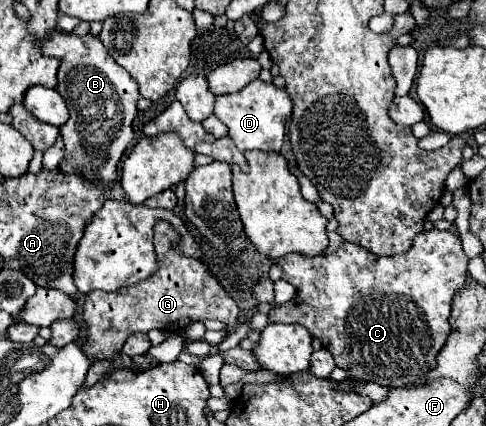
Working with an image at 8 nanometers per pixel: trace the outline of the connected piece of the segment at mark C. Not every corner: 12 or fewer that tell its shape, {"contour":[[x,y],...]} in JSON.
{"contour":[[424,230],[376,256],[328,232],[286,254],[298,322],[350,378],[436,366],[468,258]]}

